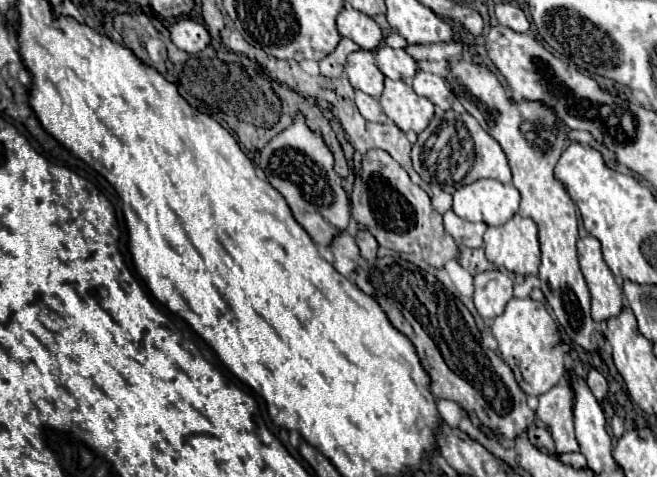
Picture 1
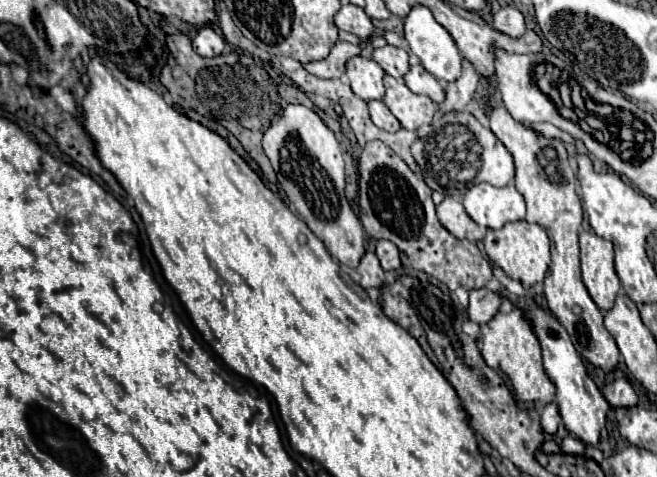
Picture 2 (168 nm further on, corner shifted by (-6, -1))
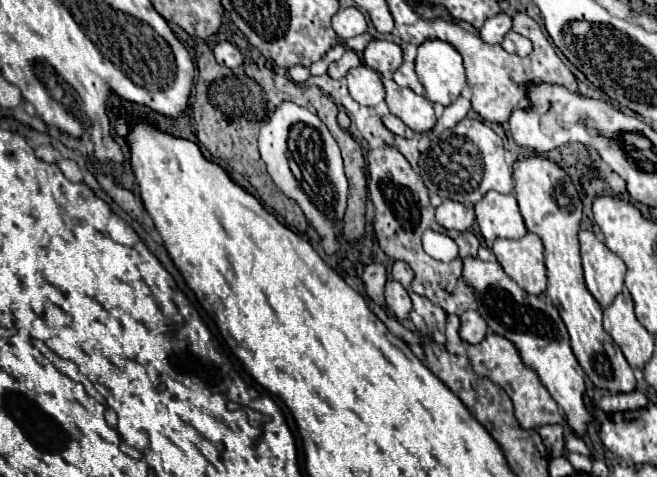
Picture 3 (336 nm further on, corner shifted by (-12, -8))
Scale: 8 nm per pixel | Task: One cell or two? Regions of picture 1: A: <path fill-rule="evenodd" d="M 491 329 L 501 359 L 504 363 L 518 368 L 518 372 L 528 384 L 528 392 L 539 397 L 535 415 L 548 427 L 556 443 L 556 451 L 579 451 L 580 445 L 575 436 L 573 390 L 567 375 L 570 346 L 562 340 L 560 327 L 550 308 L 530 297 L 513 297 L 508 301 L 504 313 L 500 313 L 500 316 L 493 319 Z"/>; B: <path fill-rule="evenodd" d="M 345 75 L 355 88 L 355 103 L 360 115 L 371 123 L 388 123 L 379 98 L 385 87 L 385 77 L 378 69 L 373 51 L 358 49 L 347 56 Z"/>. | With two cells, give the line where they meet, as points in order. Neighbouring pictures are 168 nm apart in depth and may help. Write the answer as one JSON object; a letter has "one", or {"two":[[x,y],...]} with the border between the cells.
{"A":{"two":[[567,378],[560,379],[538,396]]},"B":{"two":[[355,89],[360,89],[378,99]]}}

